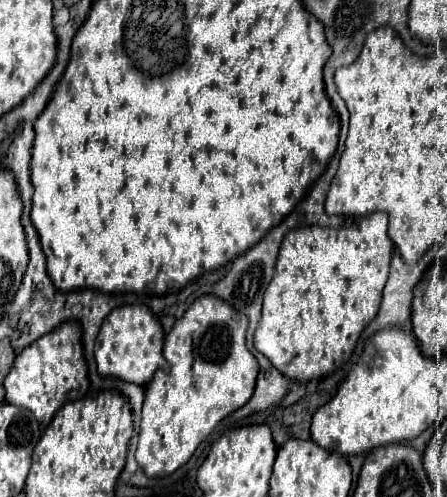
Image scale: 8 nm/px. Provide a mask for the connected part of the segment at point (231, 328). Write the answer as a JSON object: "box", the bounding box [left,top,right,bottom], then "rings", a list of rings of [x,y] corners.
{"box":[136,295,258,477],"rings":[[[202,295],[200,299],[196,299],[192,303],[192,307],[184,313],[182,319],[178,319],[172,327],[172,331],[166,335],[166,341],[164,341],[164,361],[166,365],[160,367],[154,375],[154,379],[150,381],[150,385],[146,385],[146,399],[144,399],[144,409],[142,409],[142,425],[140,425],[140,443],[138,443],[138,449],[136,449],[136,461],[138,465],[144,469],[144,473],[148,477],[166,477],[170,473],[174,473],[178,467],[182,467],[190,457],[192,453],[196,451],[196,447],[210,435],[210,431],[224,419],[228,417],[232,411],[240,409],[254,393],[254,387],[256,387],[256,377],[258,377],[258,361],[254,359],[254,355],[246,349],[246,327],[248,327],[248,319],[244,313],[238,313],[234,311],[224,299],[220,297],[214,297],[214,295]]]}

